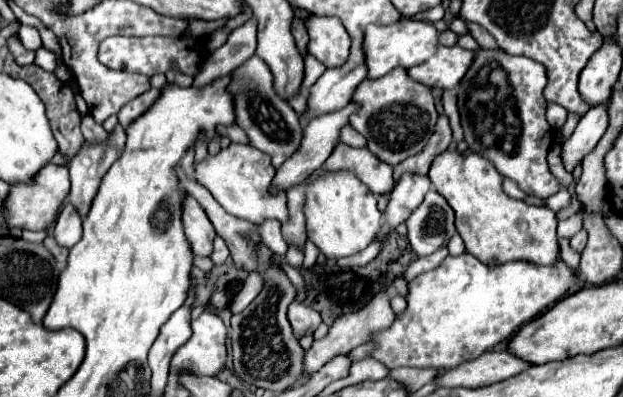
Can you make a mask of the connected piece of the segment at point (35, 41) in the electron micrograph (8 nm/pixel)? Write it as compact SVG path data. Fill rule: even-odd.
M21 25L18 30L18 35L22 45L28 50L36 51L42 46L40 34L34 27Z

